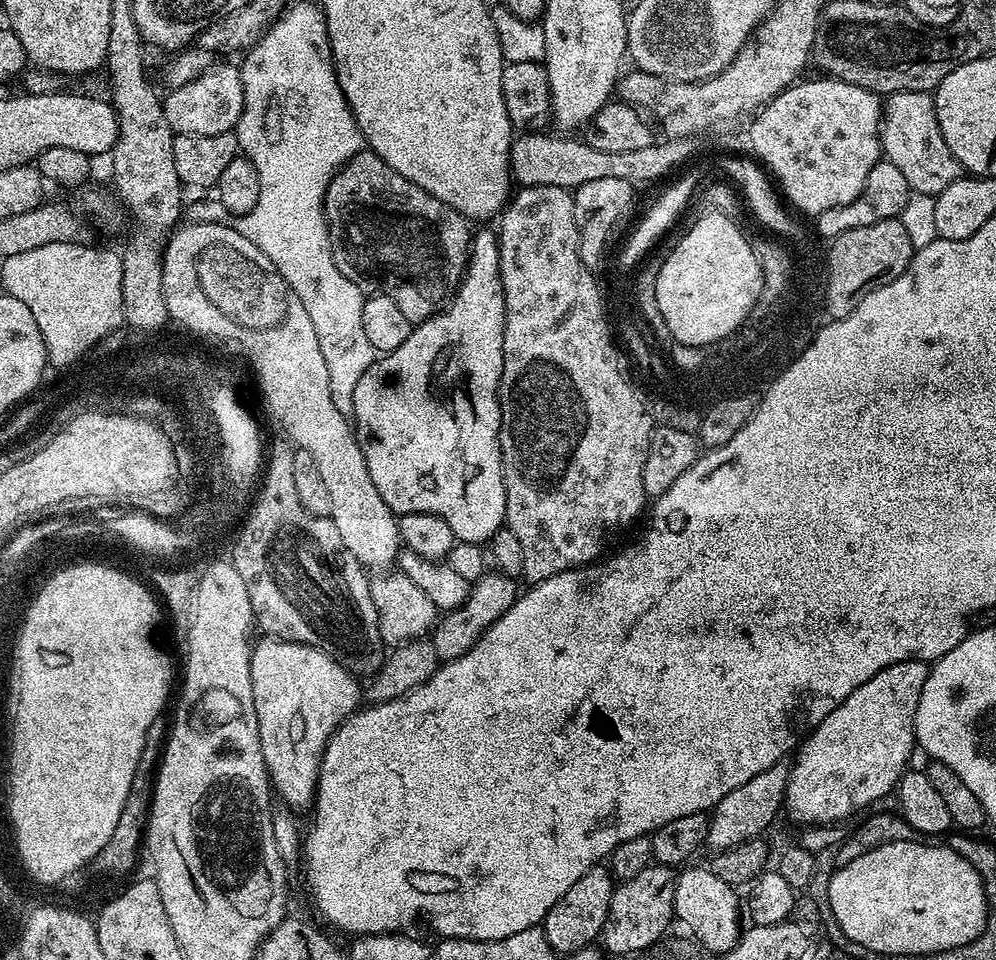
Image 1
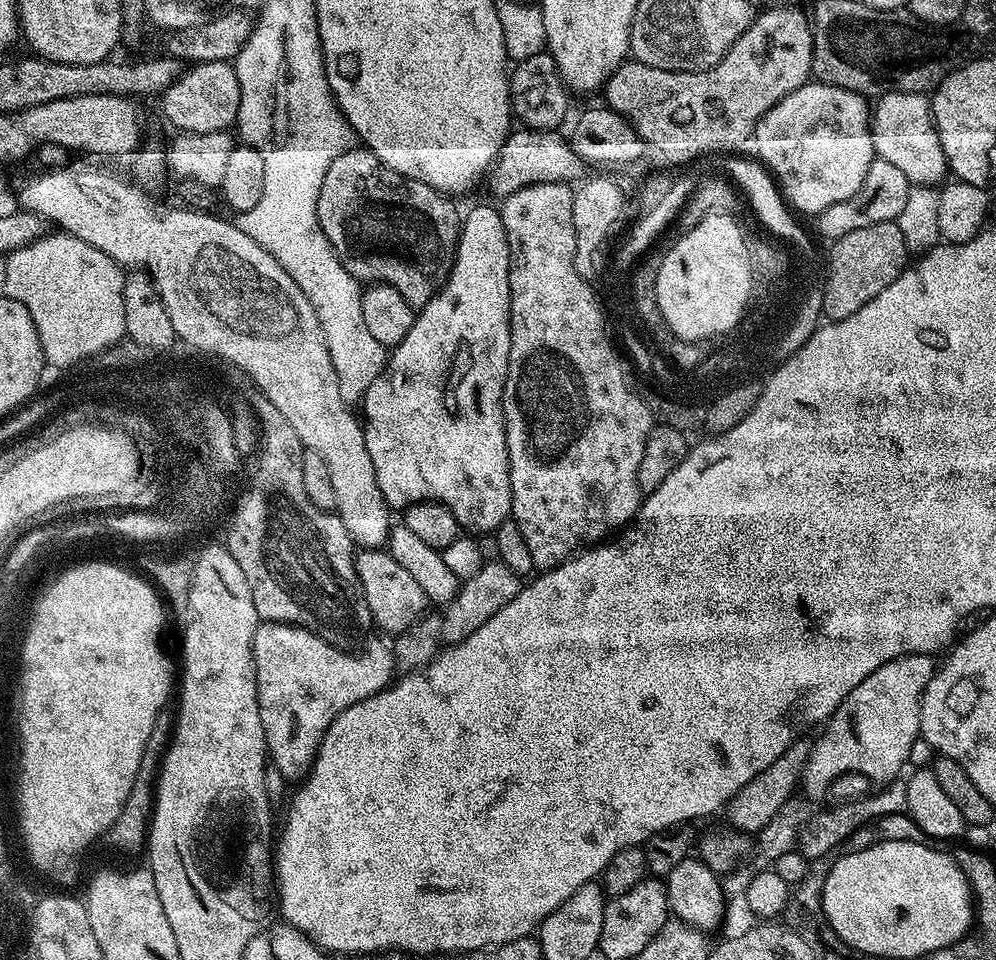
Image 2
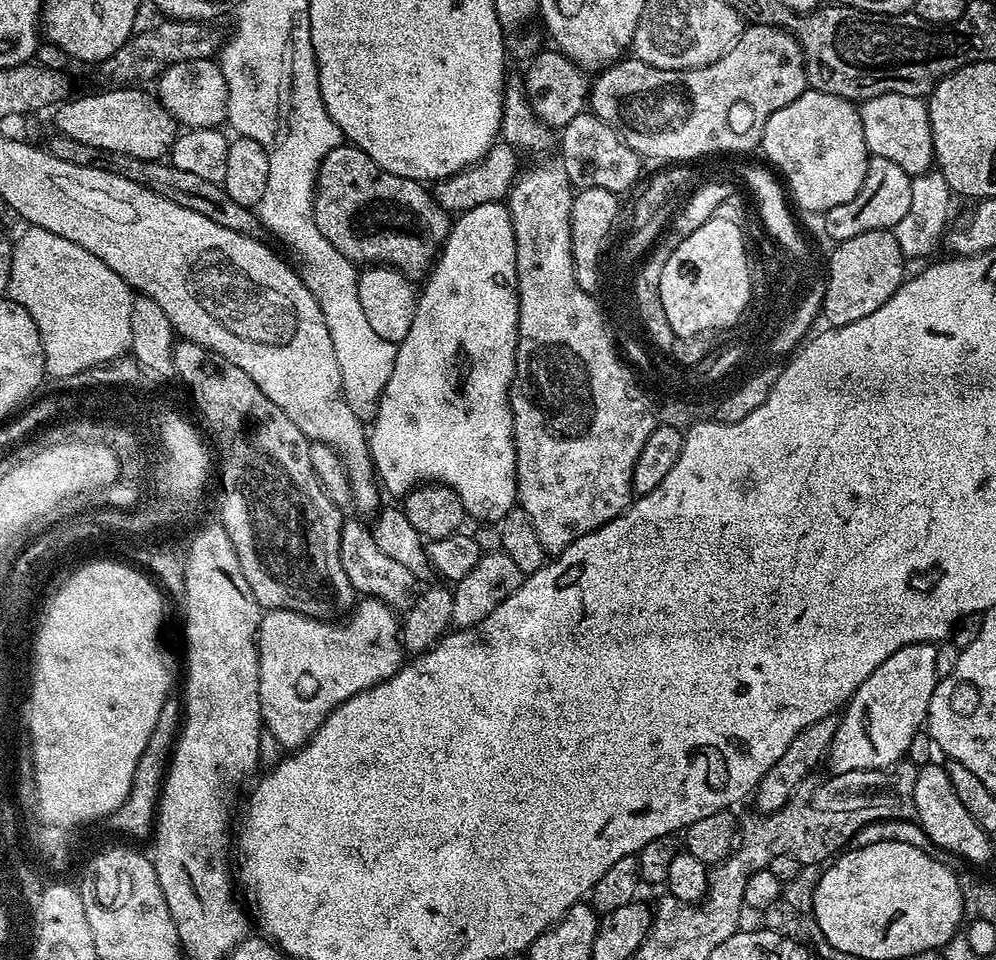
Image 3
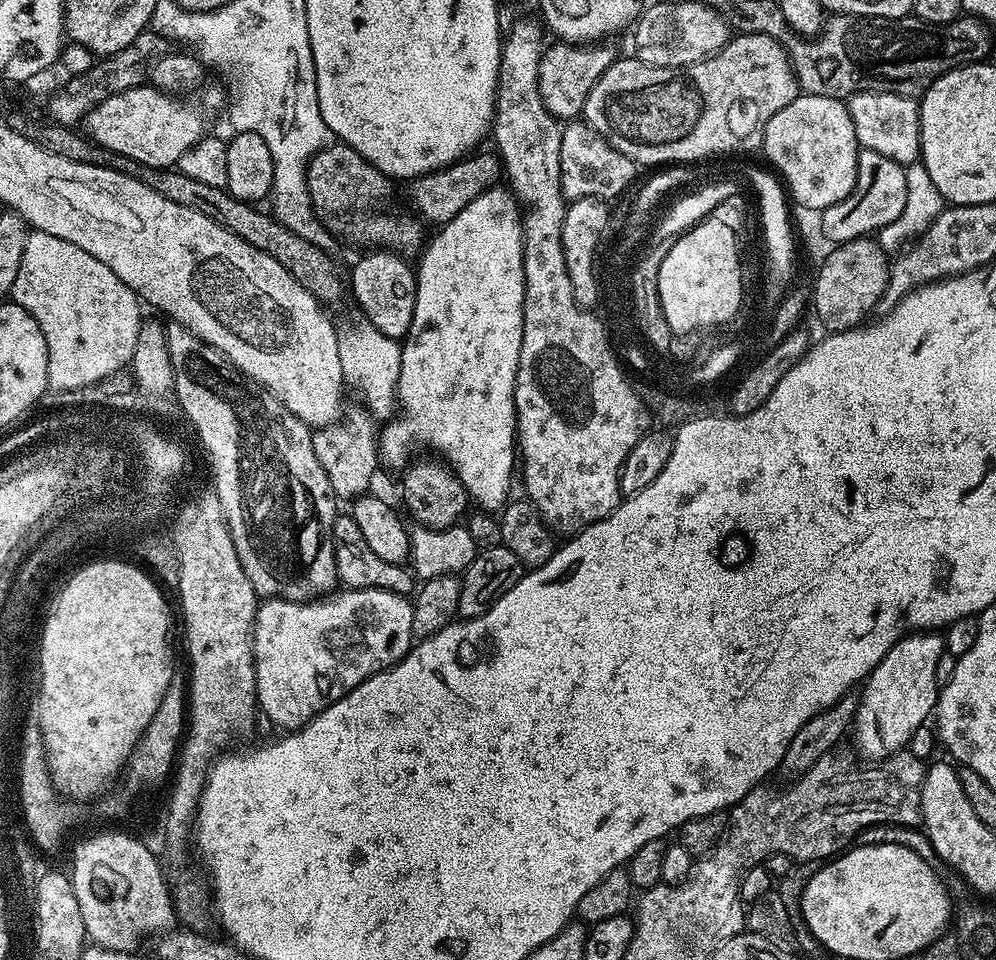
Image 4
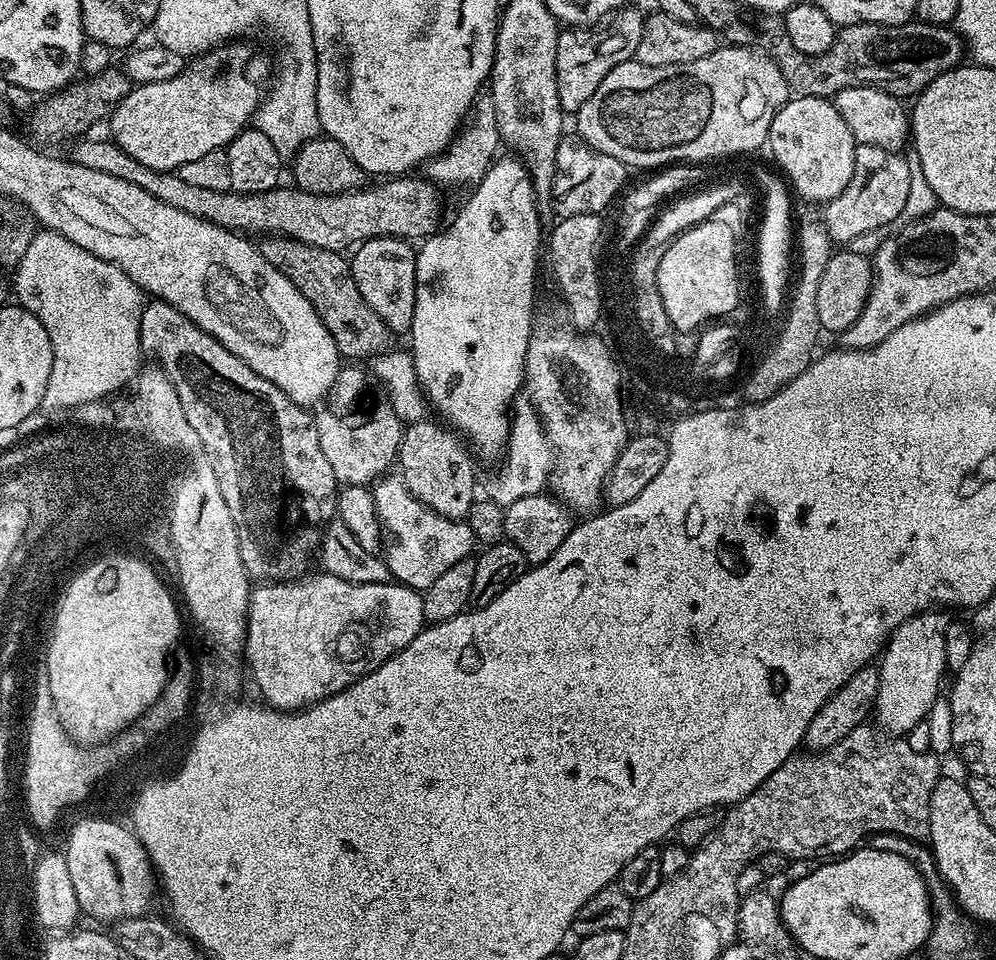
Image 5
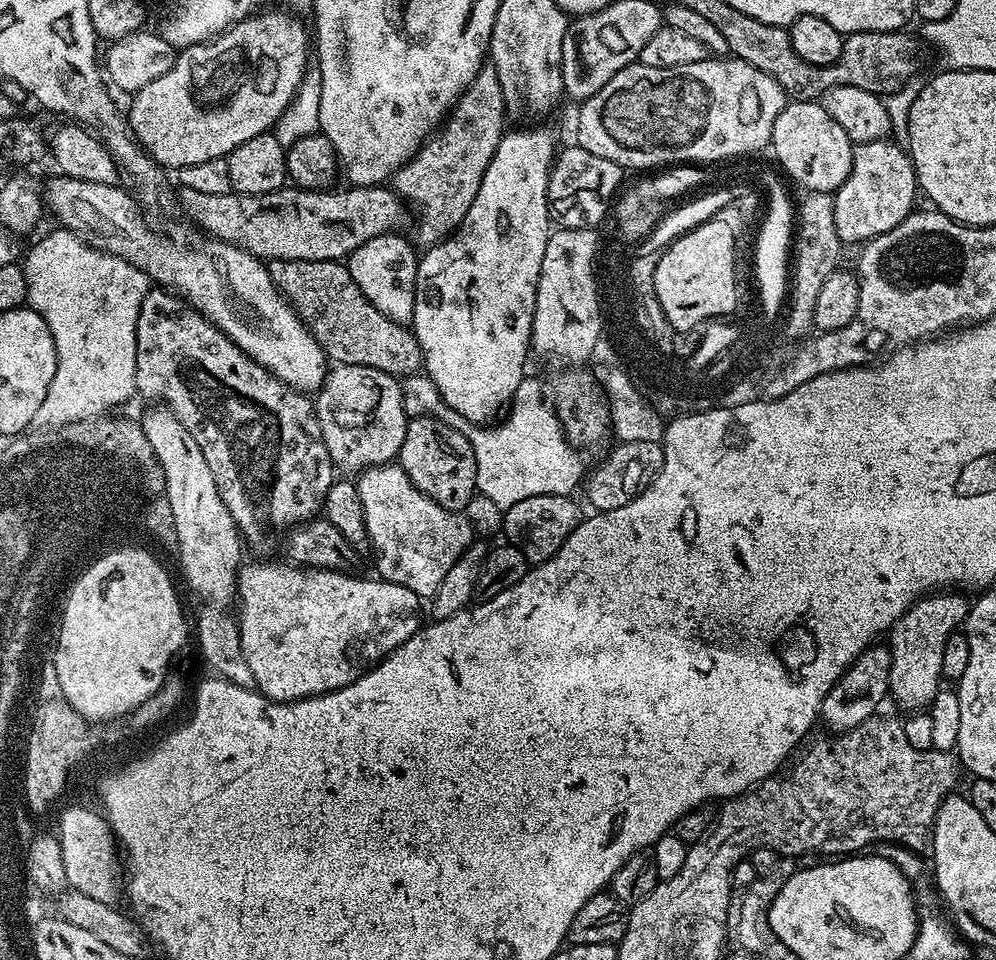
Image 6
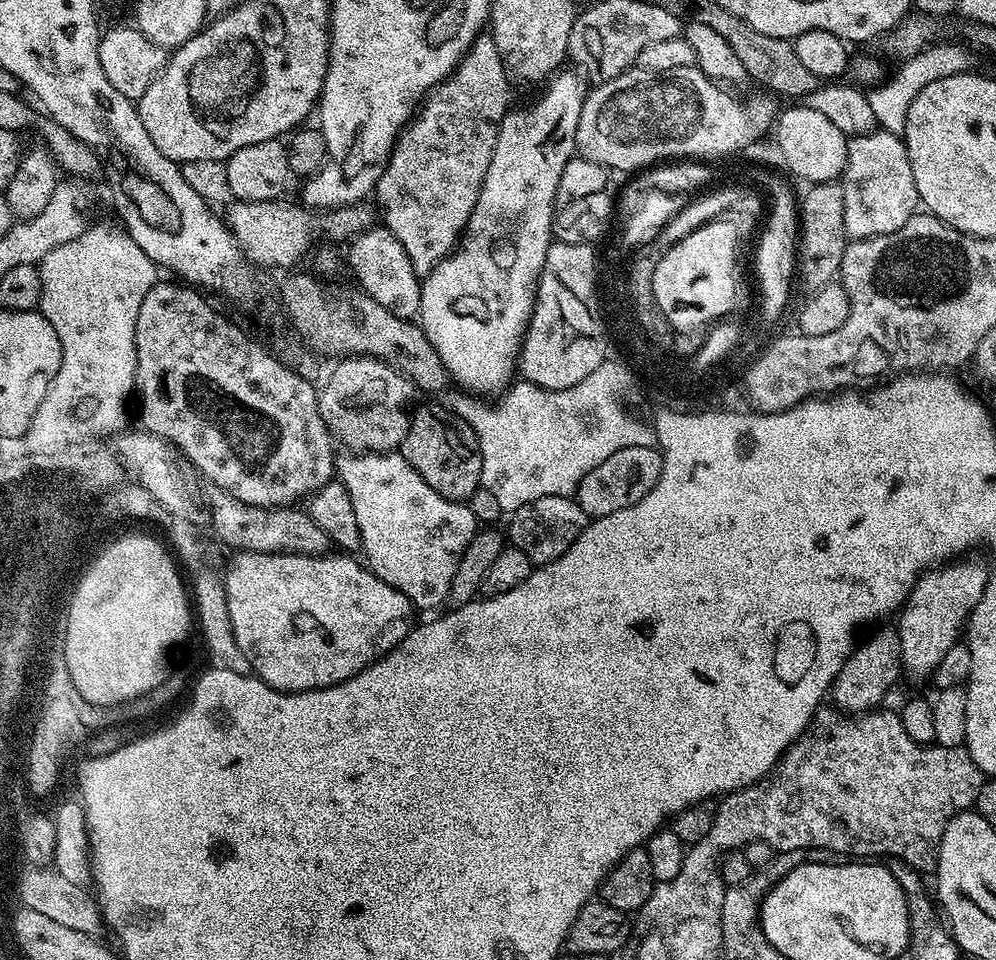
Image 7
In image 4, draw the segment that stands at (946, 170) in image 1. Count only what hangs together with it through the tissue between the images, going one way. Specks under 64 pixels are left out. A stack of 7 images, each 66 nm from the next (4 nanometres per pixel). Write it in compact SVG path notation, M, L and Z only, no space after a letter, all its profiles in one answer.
M855 92L847 97L846 103L861 149L869 148L878 154L886 154L886 158L905 166L920 160L920 106L913 97L893 92Z

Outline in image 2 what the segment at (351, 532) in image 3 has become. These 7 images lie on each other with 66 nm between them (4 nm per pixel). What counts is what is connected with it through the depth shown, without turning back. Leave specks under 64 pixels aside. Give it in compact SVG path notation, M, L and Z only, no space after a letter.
M364 548L355 553L356 577L360 583L362 594L366 598L366 606L372 615L372 623L378 629L391 634L405 632L414 621L425 615L430 602L418 586L418 581L408 573L399 562L386 550Z

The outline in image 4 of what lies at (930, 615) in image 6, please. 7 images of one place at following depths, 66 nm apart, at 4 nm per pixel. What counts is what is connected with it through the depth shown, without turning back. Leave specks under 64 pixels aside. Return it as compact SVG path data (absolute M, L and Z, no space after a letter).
M916 630L899 640L888 651L886 658L878 662L878 666L870 673L863 685L864 693L859 693L856 705L856 719L854 721L854 736L856 732L856 748L865 756L868 762L884 762L888 757L905 747L904 744L920 728L924 719L933 715L938 699L938 680L940 659L945 659L943 635L932 630Z

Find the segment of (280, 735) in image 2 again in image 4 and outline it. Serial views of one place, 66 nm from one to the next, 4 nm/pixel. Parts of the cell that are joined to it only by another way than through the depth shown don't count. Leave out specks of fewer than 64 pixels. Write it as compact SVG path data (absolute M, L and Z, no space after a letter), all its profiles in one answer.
M350 588L333 591L327 596L321 596L311 602L299 600L282 600L268 598L257 607L256 624L252 628L252 653L256 663L256 702L261 713L264 712L280 727L280 730L295 730L309 722L324 708L328 708L334 701L341 700L346 693L354 690L366 678L375 672L383 672L397 664L408 652L414 643L412 634L412 605L413 601L407 595L391 592L385 588Z

